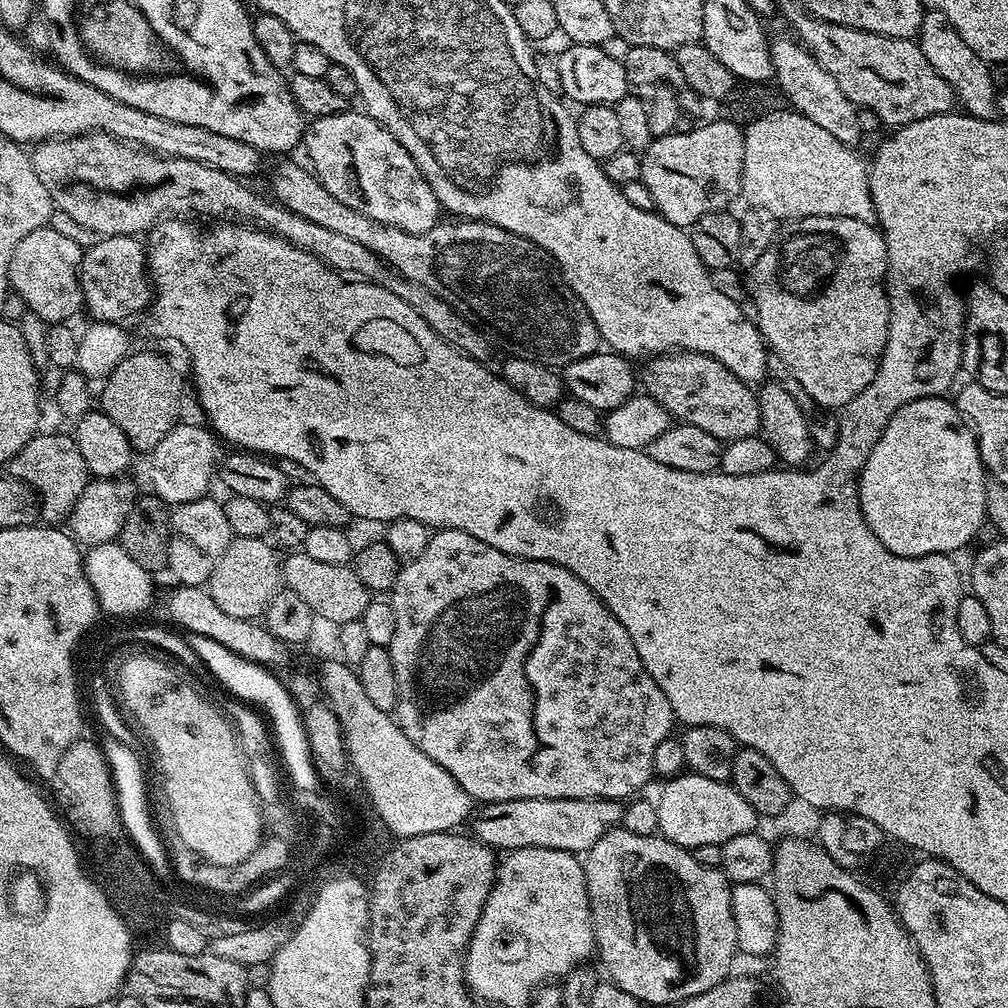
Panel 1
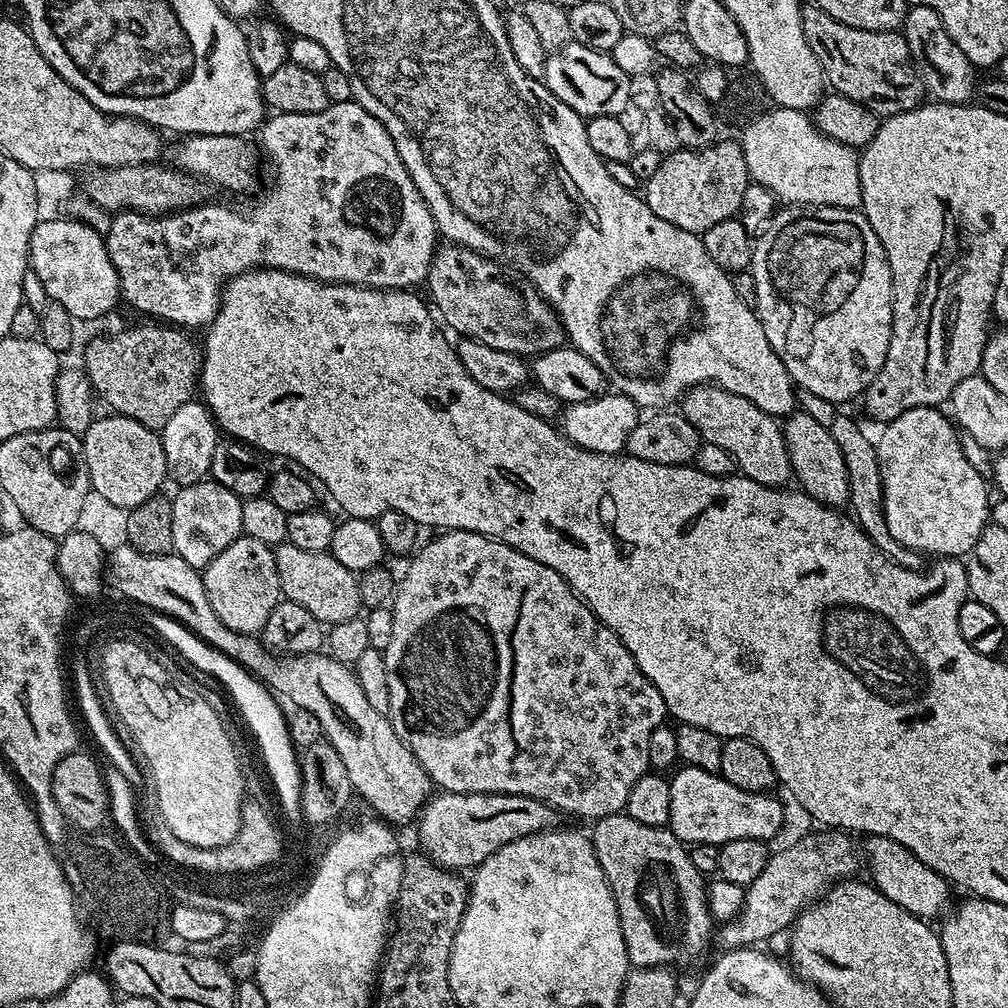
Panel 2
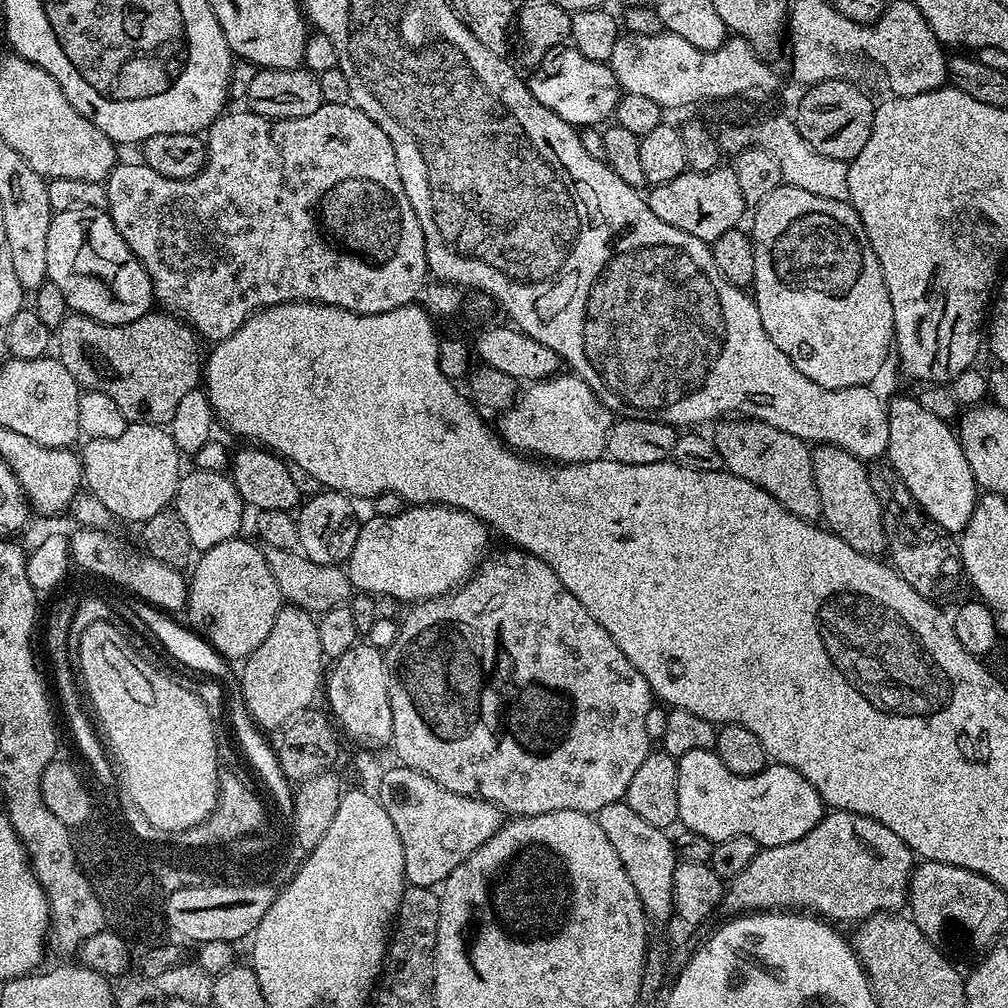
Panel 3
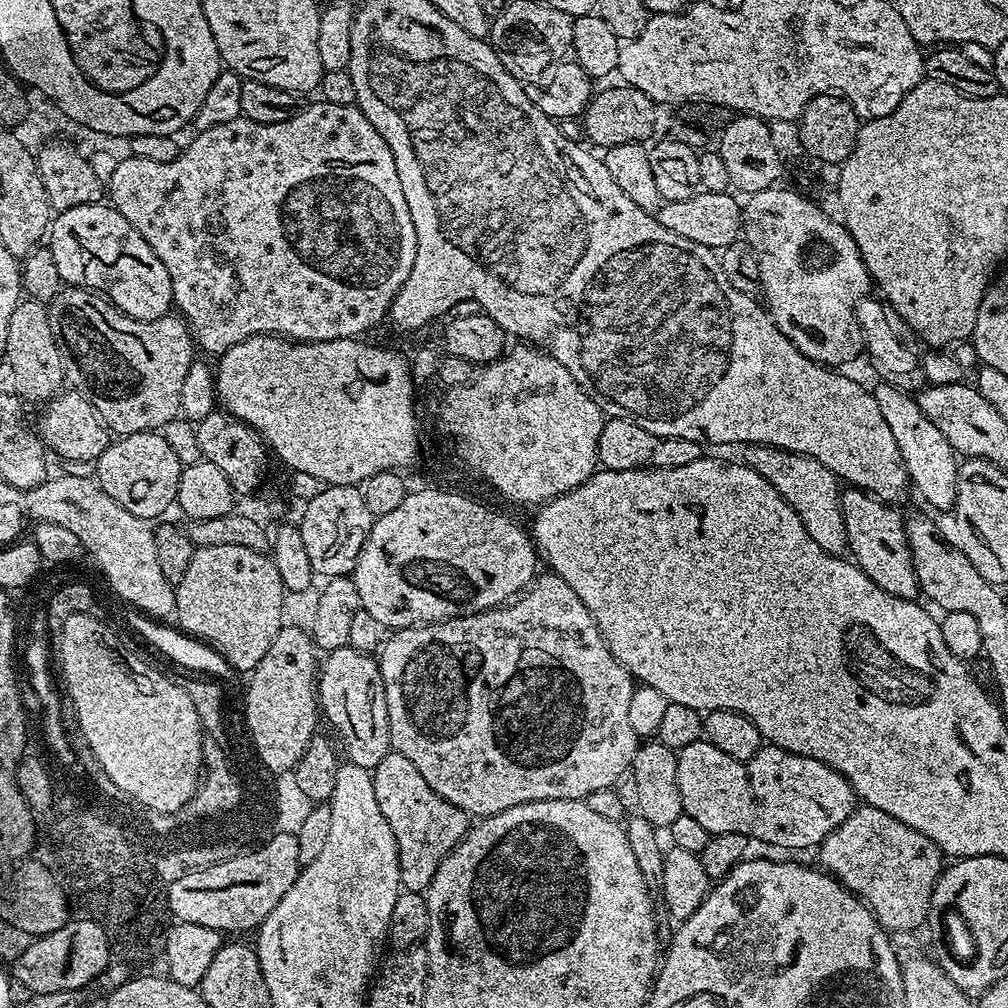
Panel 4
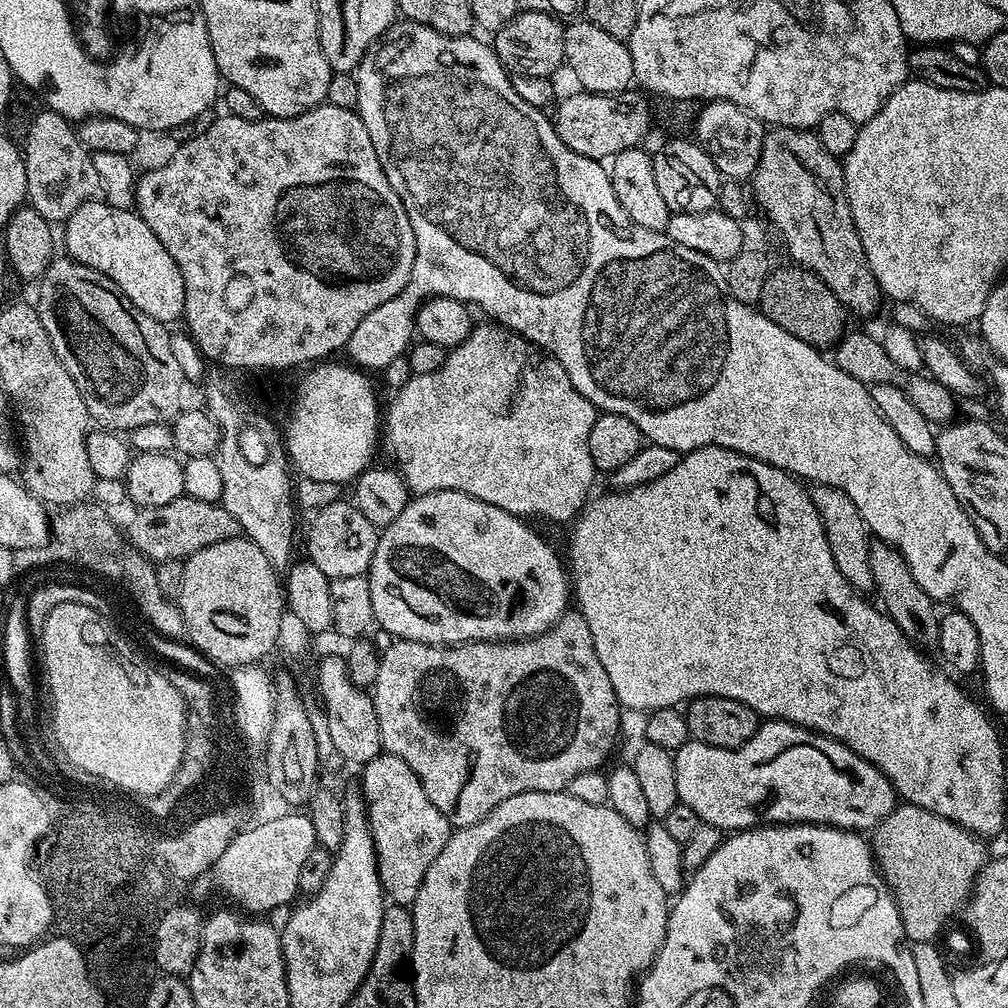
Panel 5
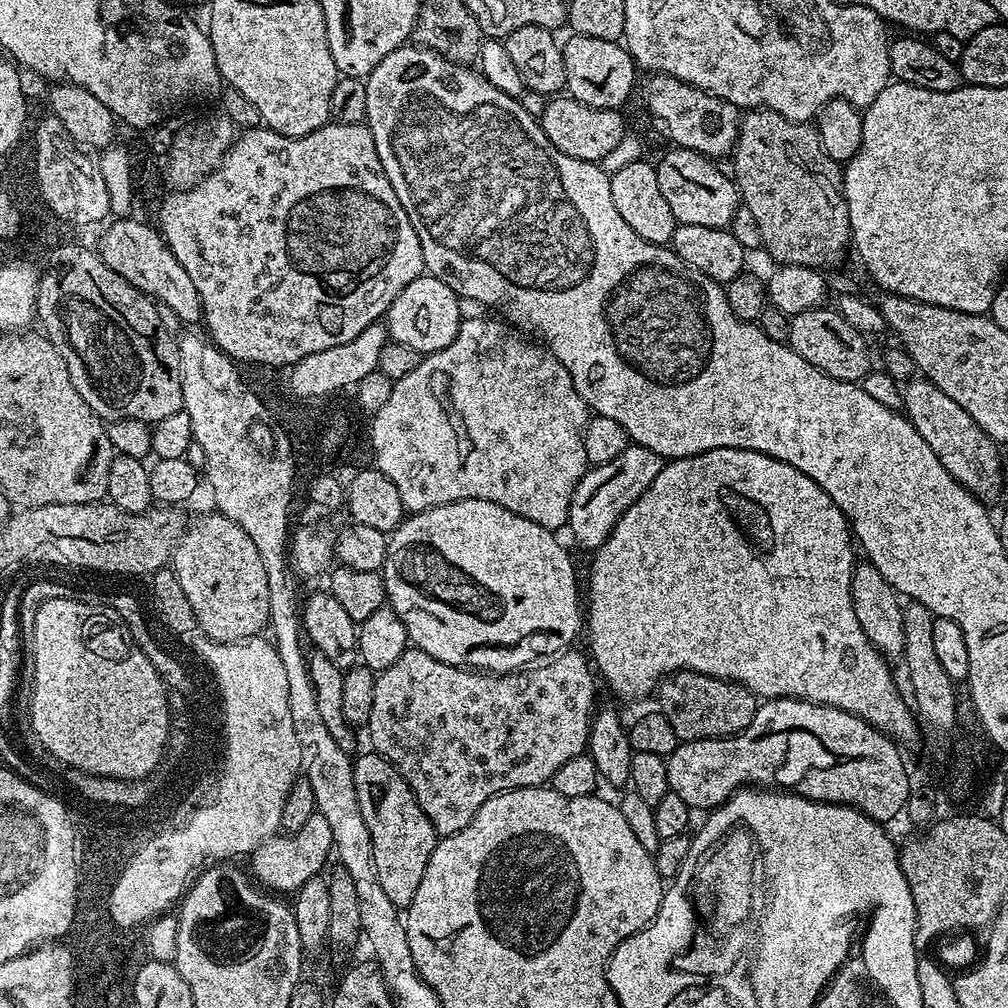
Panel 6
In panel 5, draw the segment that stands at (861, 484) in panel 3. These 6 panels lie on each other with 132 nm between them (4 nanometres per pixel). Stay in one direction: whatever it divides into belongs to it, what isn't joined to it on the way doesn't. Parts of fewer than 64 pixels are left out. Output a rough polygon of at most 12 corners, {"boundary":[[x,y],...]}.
{"boundary":[[873,543],[870,570],[883,611],[917,648],[935,649],[937,601],[902,554]]}

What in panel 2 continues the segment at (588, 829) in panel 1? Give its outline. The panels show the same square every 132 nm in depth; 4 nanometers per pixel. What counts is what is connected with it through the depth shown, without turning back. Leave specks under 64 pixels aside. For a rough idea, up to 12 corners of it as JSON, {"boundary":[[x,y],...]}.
{"boundary":[[445,792],[420,810],[423,855],[475,870],[561,823],[549,804]]}

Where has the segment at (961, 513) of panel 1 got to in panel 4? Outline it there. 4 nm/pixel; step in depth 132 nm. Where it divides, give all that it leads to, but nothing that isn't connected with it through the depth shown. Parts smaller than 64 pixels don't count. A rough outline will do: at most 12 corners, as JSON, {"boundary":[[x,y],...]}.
{"boundary":[[880,382],[878,410],[913,489],[956,503],[958,453],[916,396]]}

